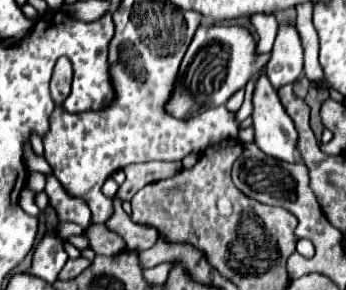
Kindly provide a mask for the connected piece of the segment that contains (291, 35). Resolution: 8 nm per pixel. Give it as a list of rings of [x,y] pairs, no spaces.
[[[296,27],[278,29],[272,59],[268,61],[266,73],[270,83],[280,89],[288,83],[294,83],[304,71],[304,47]]]

